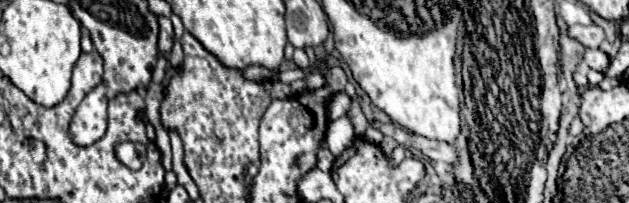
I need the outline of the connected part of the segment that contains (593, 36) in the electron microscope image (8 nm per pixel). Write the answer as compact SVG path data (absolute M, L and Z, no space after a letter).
M592 24L592 26L570 26L570 36L580 40L586 48L598 48L606 40L604 30L596 24Z

